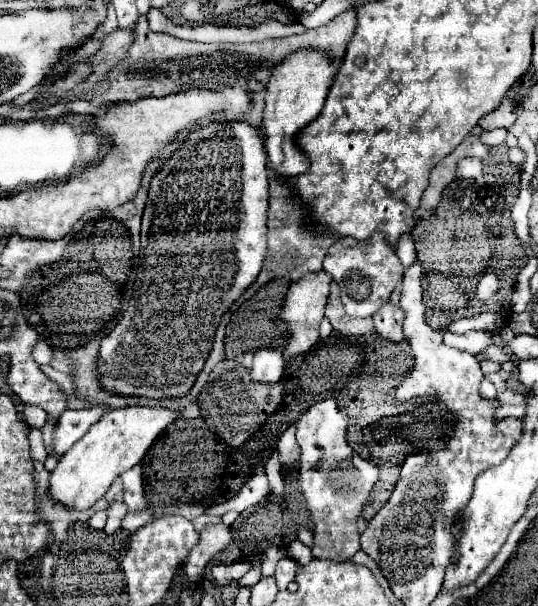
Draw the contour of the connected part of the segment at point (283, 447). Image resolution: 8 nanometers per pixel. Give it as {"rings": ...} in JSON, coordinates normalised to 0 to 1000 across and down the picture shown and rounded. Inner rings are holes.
{"rings":[[[541,700],[519,723],[515,736],[522,743],[522,766],[526,769],[541,769],[556,759],[556,736],[552,736],[552,726],[548,726],[548,713],[552,713],[552,700]]]}

